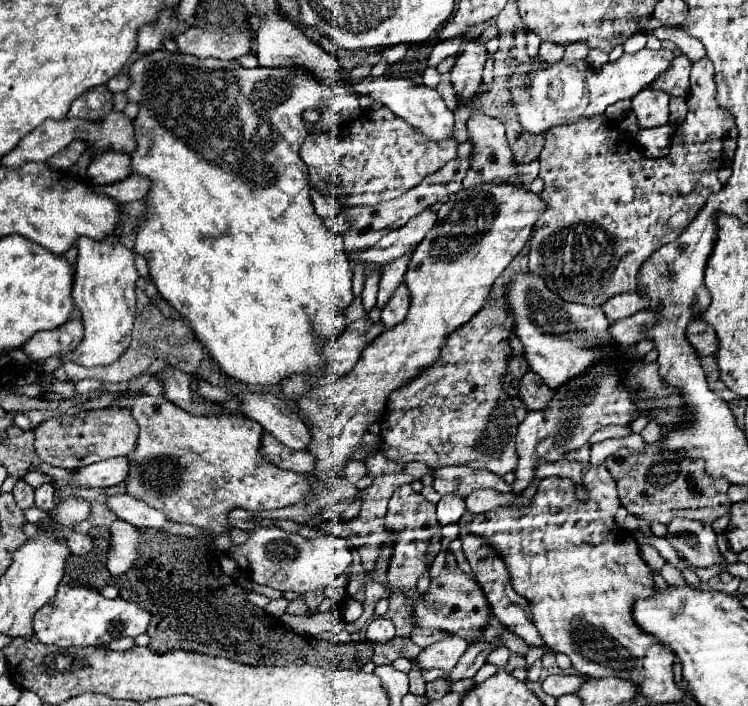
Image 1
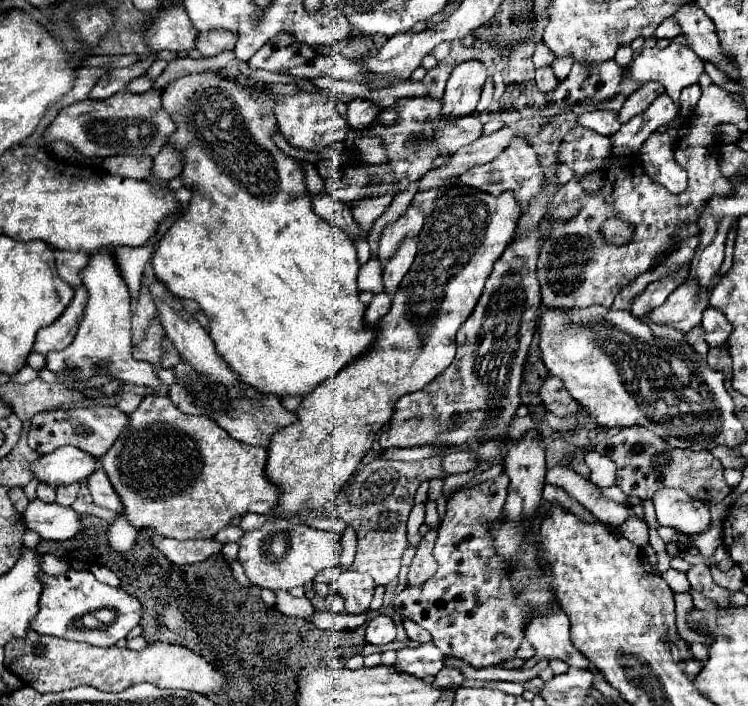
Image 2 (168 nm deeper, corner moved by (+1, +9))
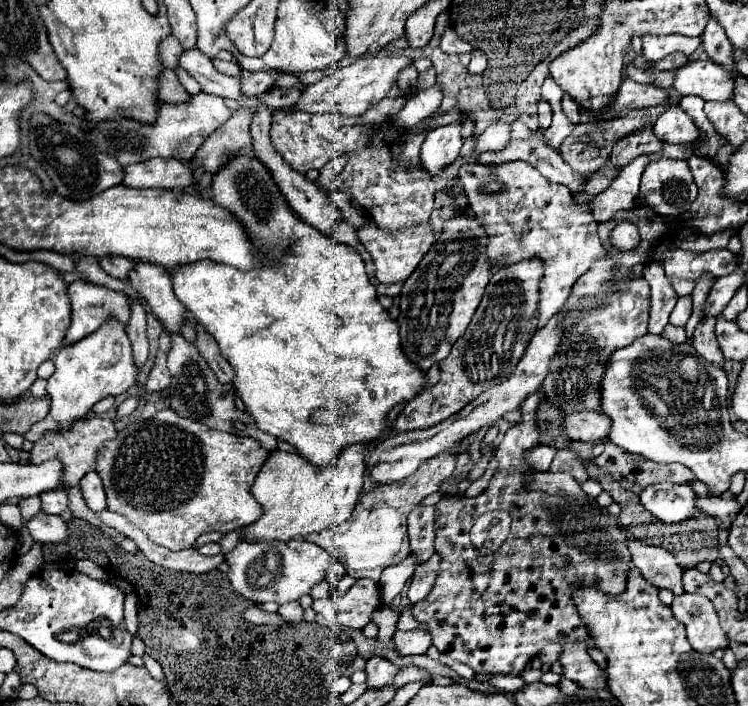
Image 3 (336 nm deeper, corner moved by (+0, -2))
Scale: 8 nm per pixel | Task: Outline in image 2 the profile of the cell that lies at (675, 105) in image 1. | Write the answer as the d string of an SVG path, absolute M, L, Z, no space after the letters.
M674 42L666 48L656 48L656 46L654 48L644 48L632 60L632 64L624 70L624 74L630 76L630 80L636 82L636 84L644 84L644 82L650 82L650 80L660 82L678 108L680 108L679 98L682 89L690 86L690 84L698 84L698 78L700 78L702 72L704 72L702 60L692 52L692 48L680 46L680 44L674 44Z

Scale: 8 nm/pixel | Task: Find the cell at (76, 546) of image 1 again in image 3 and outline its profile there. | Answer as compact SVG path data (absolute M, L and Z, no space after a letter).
M43 511L27 523L27 529L37 543L59 543L67 537L67 525L61 515L47 515Z

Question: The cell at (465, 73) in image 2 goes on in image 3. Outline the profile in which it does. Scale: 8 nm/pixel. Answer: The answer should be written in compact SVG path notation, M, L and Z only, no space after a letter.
M451 123L429 131L419 151L423 169L429 175L439 175L459 157L461 145L461 123Z

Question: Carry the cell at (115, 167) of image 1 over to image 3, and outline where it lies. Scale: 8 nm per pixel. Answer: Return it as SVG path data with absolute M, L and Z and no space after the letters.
M153 157L143 163L125 167L125 185L129 187L161 187L161 189L185 189L193 187L193 171L189 165L175 157Z

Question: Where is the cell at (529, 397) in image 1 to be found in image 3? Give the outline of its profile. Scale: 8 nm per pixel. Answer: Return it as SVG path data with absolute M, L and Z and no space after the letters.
M581 411L565 417L565 431L575 441L605 441L611 431L611 419L605 413Z

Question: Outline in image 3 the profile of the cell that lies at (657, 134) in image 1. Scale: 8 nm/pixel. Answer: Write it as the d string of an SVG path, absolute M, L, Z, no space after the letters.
M659 159L647 165L643 177L641 177L641 193L639 201L641 205L651 207L659 215L677 217L689 211L691 203L697 199L697 185L693 181L691 169L687 161L675 161L675 159Z

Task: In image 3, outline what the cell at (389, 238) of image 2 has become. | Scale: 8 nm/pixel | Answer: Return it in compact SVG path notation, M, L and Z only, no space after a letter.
M395 85L385 95L385 99L381 99L381 103L375 103L359 117L347 117L341 113L313 113L313 115L303 111L285 113L277 109L273 113L271 141L283 155L283 159L291 165L291 169L302 174L316 169L318 162L327 163L335 159L335 155L349 153L351 157L343 167L343 171L333 181L335 189L331 191L347 191L353 197L353 201L357 201L363 209L369 211L371 219L379 227L385 227L385 231L425 225L433 211L435 185L433 179L425 175L425 171L413 167L405 159L403 145L407 143L407 137L413 133L431 131L433 127L461 121L461 109L453 107L443 113L441 109L437 109L431 117L423 119L415 127L403 129L395 127L391 121L405 107L405 103L407 95Z

